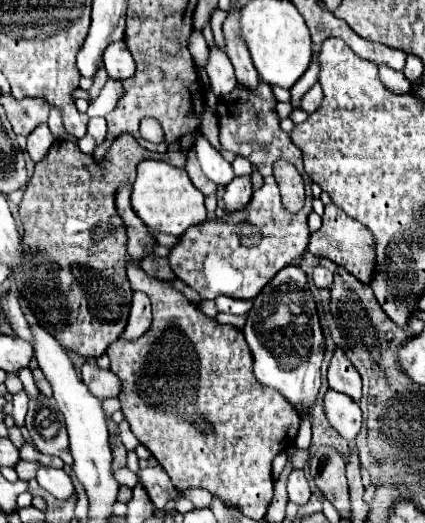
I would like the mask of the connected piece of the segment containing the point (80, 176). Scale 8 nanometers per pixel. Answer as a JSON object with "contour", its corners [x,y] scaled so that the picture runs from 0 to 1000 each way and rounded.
{"contour":[[[301,254],[264,273],[240,315],[231,315],[216,296],[198,296],[174,273],[127,270],[108,300],[85,312],[47,388],[47,423],[56,434],[47,507],[61,518],[47,564],[66,576],[99,629],[108,629],[151,667],[202,686],[235,683],[254,660],[287,641],[301,618],[311,553],[296,530],[296,442],[287,419],[273,411],[268,365],[315,346],[315,323],[339,304],[358,304],[358,293],[329,281]]]}

